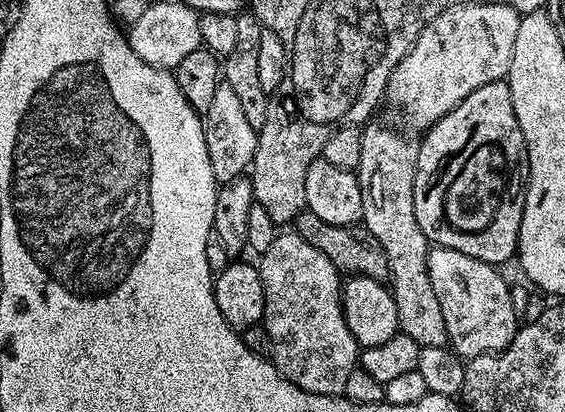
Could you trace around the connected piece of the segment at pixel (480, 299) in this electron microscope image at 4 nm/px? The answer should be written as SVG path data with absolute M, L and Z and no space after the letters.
M433 246L428 252L430 285L434 285L434 297L438 297L438 305L442 305L442 321L446 324L449 344L463 360L503 351L518 330L520 321L512 301L512 287L496 271L499 270L493 264L466 257L466 253L458 253L454 249Z

